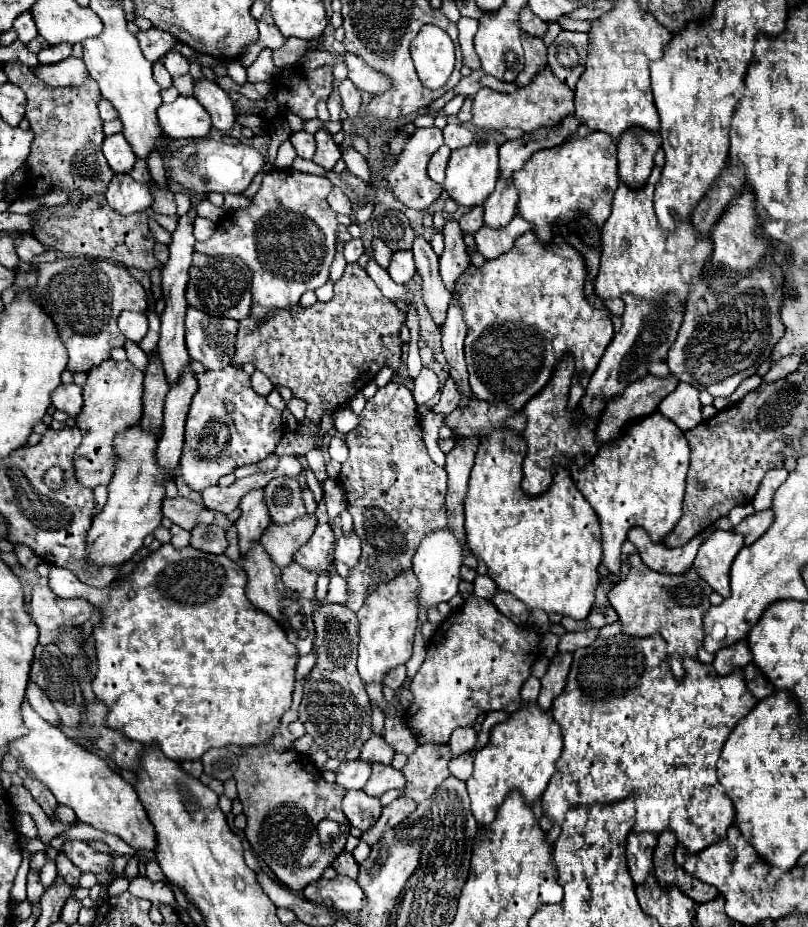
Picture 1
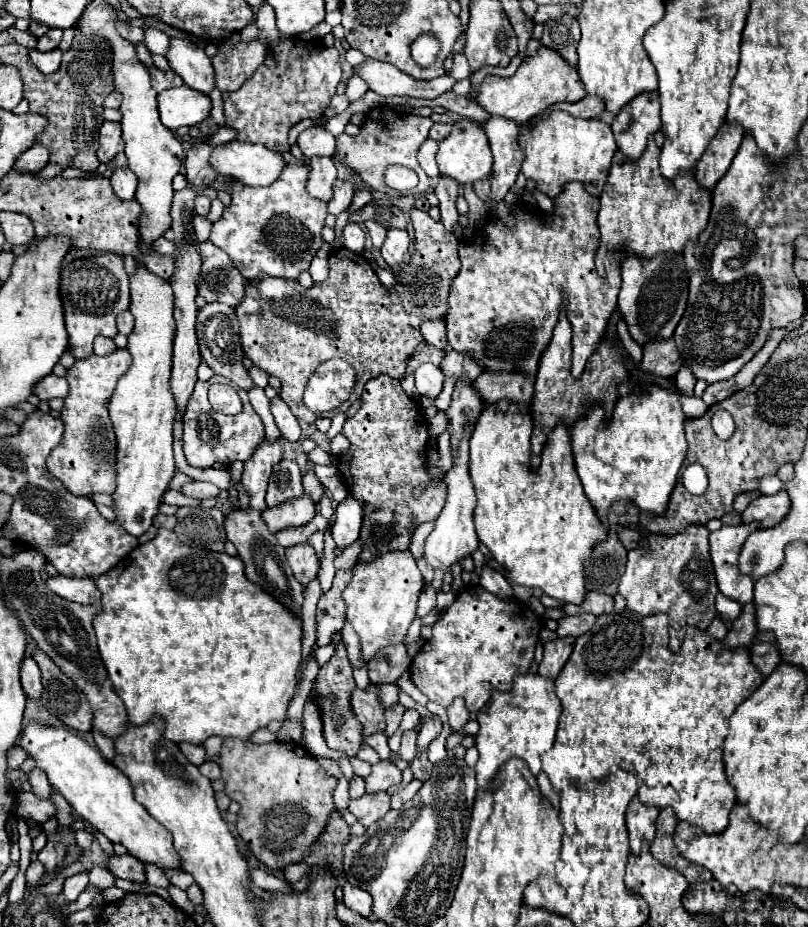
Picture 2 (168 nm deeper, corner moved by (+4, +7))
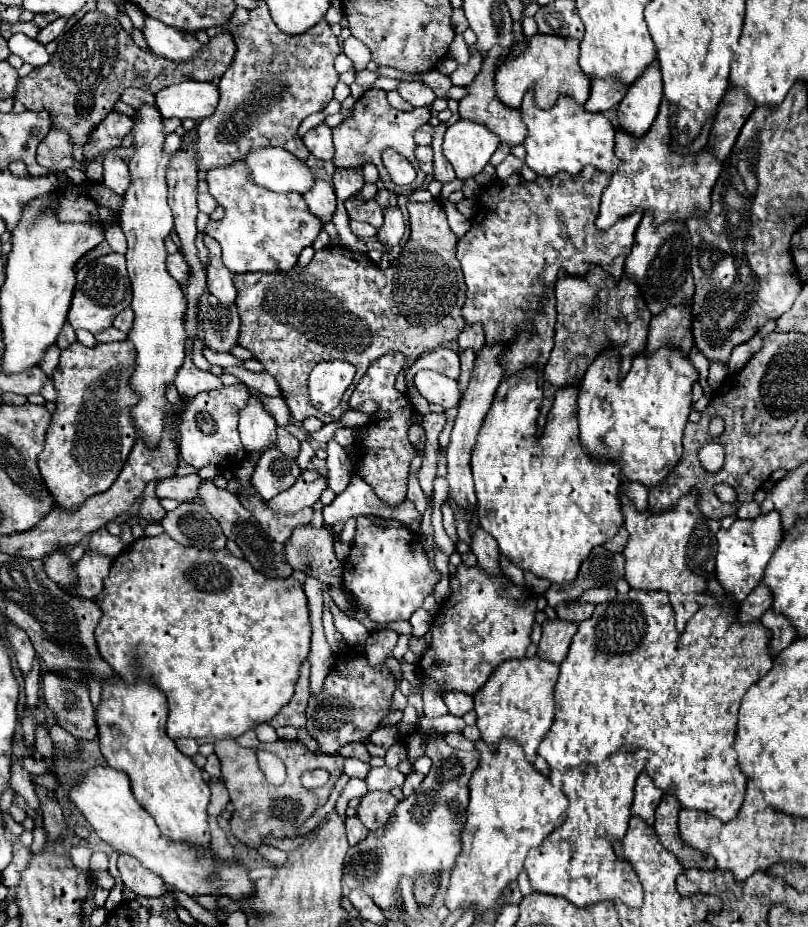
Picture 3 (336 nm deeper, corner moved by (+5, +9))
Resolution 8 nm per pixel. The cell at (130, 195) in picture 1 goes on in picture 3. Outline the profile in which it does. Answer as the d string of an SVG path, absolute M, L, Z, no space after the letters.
M106 158L104 160L104 180L110 190L116 194L126 194L126 188L130 186L130 172L124 160L120 158Z

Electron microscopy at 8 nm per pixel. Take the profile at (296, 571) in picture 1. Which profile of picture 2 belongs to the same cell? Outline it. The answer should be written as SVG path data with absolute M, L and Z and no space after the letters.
M303 542L303 544L295 544L291 548L285 550L285 558L287 558L287 564L291 566L295 578L307 586L311 580L317 578L319 574L319 568L321 568L321 562L313 550L313 546L309 542Z

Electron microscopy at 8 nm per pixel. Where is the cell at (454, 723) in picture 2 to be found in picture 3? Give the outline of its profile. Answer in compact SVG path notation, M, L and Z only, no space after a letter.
M448 692L444 696L444 702L452 716L464 716L466 712L472 710L472 696L468 696L464 692Z

